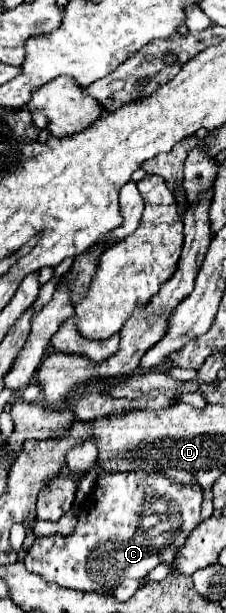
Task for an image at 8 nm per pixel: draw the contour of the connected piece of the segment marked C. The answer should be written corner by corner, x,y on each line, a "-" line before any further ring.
103,471
101,473
101,479
95,483
95,489
93,493
89,495
87,499
87,505
85,509
81,511
79,515
79,521
77,521
77,527
73,531
73,535
69,537
61,537
61,535
49,535
41,541
37,541
29,553
24,558
24,564
28,571
41,575
43,579
47,579
49,583
55,583
59,587
67,587
67,589
77,589
77,591
95,591
95,593
103,593
103,591
113,591
121,581
125,579
143,579
149,571
153,571
159,563
173,563
173,559
177,557
177,551
181,547
181,543
185,543
185,539
191,535
191,531
203,521
201,519
201,501
203,501
203,491
199,489
197,483
193,485
181,485
181,483
173,483
169,481
167,477
159,475
159,473
153,473
153,475
147,475
143,471
125,471
125,473
107,473

